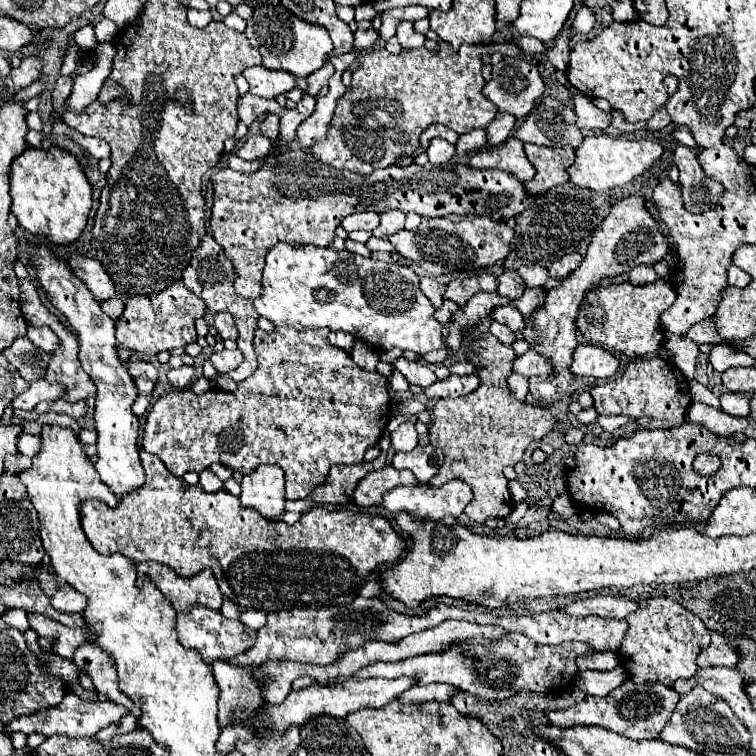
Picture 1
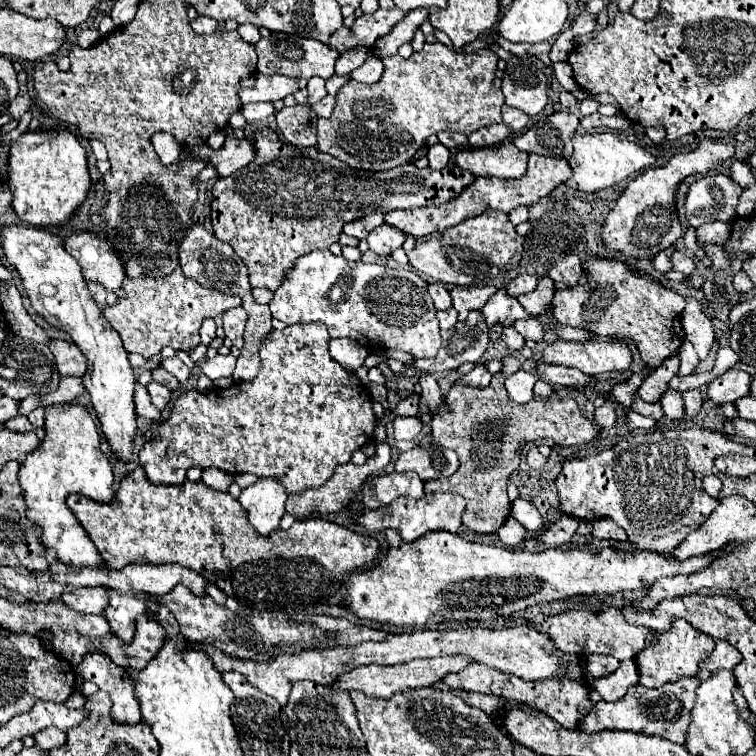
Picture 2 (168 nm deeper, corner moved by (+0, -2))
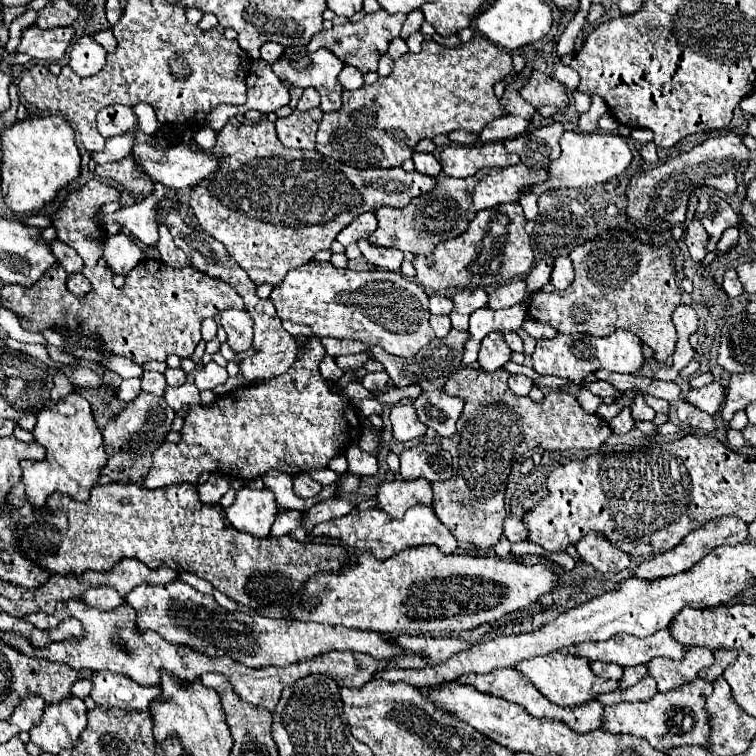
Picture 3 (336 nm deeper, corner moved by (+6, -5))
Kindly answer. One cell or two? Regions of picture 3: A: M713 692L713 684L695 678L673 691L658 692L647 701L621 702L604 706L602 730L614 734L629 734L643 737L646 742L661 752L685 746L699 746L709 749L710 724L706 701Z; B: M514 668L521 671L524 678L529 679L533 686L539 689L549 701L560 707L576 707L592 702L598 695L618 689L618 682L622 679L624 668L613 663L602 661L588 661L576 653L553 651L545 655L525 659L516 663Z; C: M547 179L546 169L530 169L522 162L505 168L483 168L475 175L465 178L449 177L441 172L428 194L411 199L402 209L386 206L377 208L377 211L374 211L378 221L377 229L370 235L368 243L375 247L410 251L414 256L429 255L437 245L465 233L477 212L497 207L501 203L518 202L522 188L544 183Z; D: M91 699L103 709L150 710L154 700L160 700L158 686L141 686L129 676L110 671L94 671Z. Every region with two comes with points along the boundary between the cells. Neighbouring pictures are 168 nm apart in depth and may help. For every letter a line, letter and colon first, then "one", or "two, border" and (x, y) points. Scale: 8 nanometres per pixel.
A: one
B: two, border (590, 662), (590, 669), (595, 674), (618, 681)
C: one
D: one

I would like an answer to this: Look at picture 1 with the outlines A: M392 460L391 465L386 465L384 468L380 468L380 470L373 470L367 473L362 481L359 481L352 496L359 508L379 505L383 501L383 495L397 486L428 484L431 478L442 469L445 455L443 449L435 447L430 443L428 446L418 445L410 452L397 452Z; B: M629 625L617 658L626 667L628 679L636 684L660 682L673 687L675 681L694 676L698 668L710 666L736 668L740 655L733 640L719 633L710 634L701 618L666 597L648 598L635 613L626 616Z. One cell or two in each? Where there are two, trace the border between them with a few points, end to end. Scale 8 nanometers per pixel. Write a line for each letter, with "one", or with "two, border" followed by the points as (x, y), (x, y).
A: two, border (391, 465), (396, 468), (408, 468), (420, 482)
B: two, border (711, 634), (708, 645), (696, 656), (695, 663), (698, 667)

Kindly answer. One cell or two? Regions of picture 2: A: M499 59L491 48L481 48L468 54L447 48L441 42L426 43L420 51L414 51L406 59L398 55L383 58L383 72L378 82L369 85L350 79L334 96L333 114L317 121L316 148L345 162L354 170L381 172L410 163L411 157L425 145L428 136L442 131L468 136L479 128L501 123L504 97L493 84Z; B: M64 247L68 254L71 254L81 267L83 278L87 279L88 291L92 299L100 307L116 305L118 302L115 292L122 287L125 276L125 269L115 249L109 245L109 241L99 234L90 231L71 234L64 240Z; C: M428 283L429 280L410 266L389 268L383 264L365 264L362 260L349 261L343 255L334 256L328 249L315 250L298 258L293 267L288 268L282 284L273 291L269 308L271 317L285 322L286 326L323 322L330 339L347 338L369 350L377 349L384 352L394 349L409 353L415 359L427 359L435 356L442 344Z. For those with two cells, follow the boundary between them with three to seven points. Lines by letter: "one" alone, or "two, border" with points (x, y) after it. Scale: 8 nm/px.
A: one
B: two, border (87, 282), (97, 281), (114, 293)
C: one

